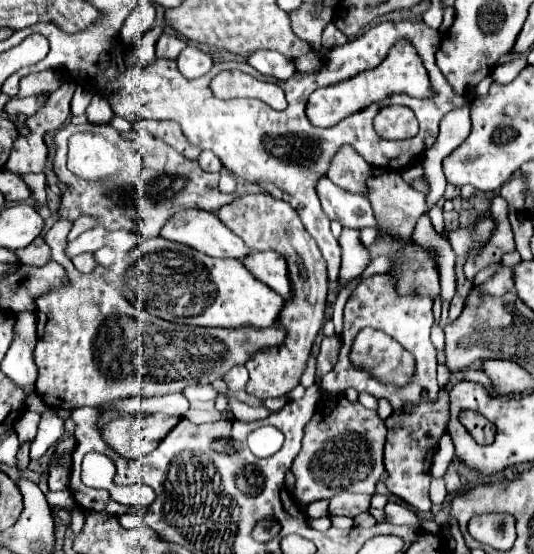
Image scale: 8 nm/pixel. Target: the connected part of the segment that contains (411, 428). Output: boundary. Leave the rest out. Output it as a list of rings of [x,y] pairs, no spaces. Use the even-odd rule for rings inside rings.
[[[445,390],[439,392],[439,400],[435,404],[421,402],[419,406],[409,406],[403,412],[393,412],[387,420],[387,442],[385,442],[385,470],[389,478],[385,480],[389,492],[405,500],[417,510],[431,510],[429,500],[429,482],[431,482],[431,460],[437,450],[439,438],[443,436],[449,420],[449,394]]]

